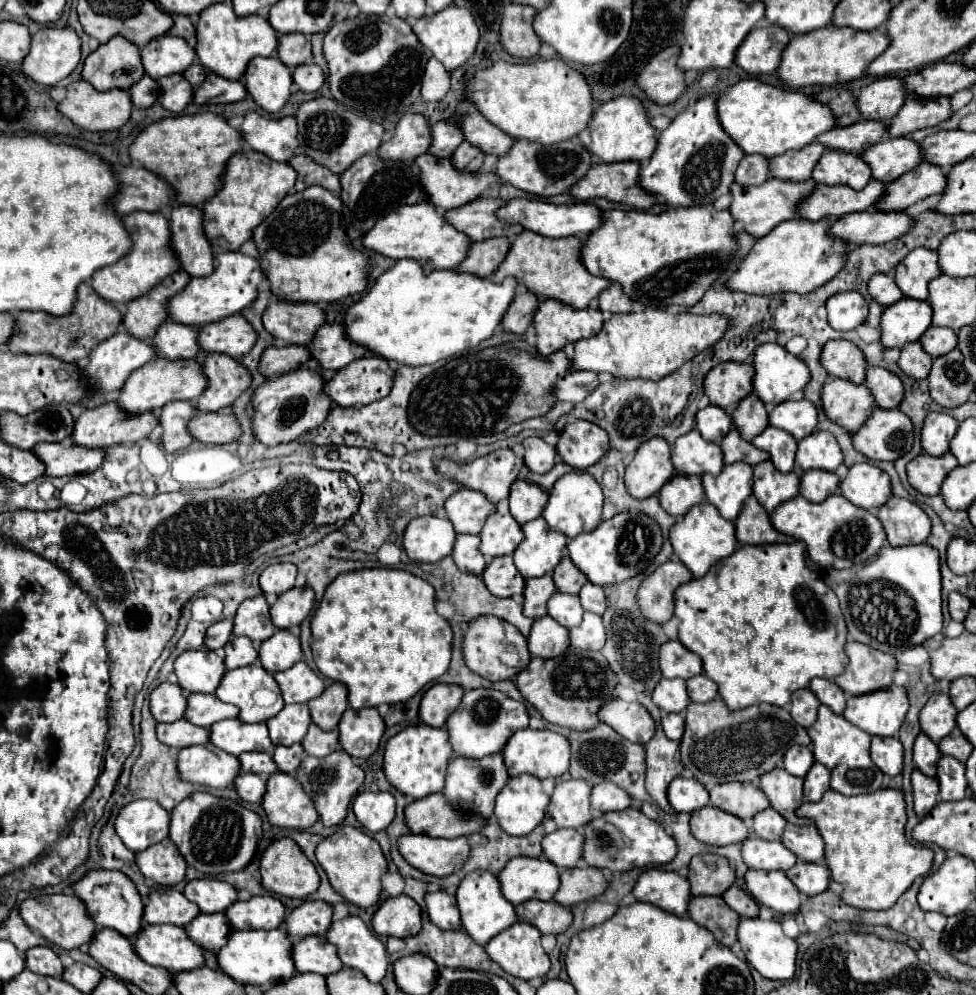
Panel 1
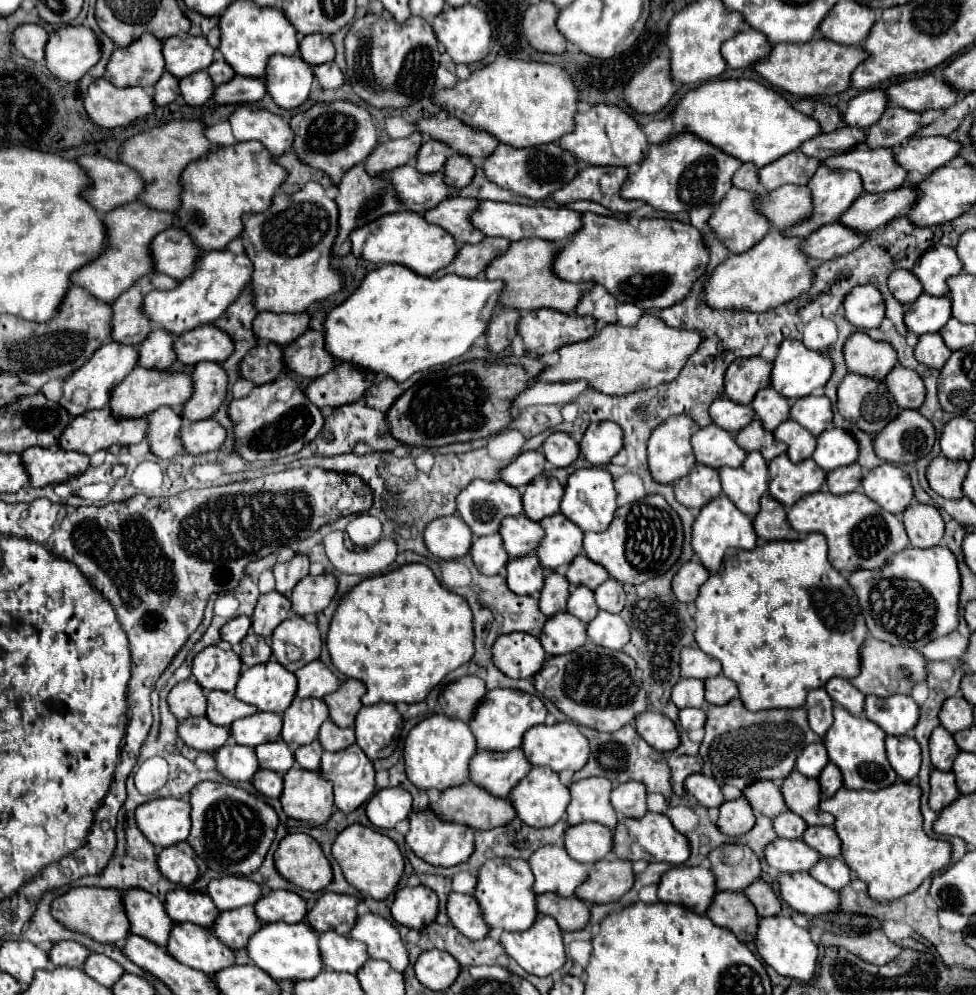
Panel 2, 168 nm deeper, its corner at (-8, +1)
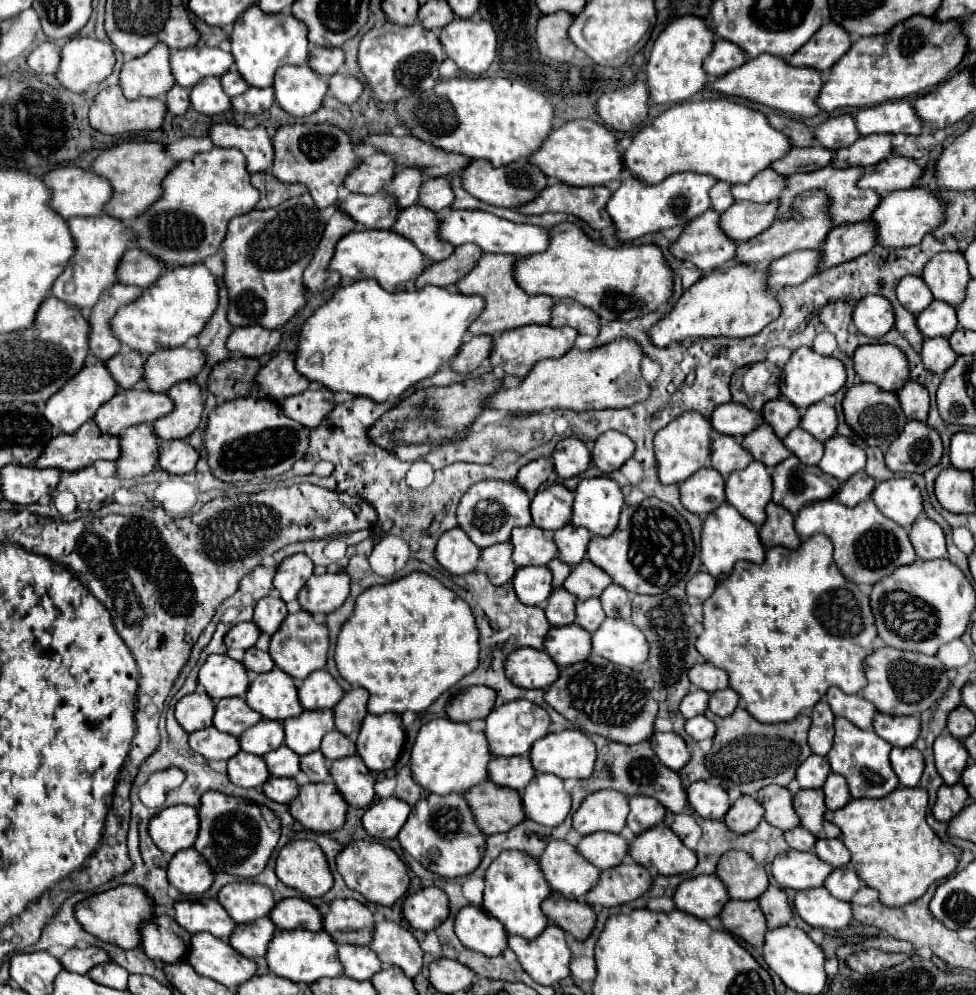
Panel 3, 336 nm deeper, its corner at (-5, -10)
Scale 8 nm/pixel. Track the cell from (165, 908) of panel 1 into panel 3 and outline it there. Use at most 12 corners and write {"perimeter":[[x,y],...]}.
{"perimeter":[[213,897],[175,903],[175,921],[190,934],[223,941],[237,923]]}

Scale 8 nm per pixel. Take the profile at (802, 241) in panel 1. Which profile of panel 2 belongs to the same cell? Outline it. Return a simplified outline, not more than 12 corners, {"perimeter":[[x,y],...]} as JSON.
{"perimeter":[[772,230],[706,282],[706,304],[766,312],[808,292],[804,240]]}

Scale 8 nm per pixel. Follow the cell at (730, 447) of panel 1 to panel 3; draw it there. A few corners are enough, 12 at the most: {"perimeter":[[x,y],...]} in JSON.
{"perimeter":[[769,423],[753,429],[741,445],[769,469],[791,451]]}

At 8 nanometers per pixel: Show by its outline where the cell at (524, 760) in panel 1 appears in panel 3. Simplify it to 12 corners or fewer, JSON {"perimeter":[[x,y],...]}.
{"perimeter":[[579,729],[549,733],[529,753],[535,771],[587,779],[597,751]]}

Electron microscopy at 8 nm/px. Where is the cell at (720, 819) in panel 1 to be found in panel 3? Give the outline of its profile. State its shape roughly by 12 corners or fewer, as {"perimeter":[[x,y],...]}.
{"perimeter":[[741,795],[725,815],[735,833],[753,831],[763,807]]}

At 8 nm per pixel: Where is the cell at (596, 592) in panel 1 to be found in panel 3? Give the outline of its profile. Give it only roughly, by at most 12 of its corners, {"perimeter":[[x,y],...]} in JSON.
{"perimeter":[[609,585],[601,595],[607,617],[631,617],[629,593]]}

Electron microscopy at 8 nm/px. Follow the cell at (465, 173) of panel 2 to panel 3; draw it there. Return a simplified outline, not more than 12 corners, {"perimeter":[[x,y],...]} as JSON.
{"perimeter":[[447,179],[421,183],[419,203],[433,213],[453,203]]}

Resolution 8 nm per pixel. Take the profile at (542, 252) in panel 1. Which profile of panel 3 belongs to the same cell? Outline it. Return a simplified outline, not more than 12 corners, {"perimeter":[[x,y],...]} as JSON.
{"perimeter":[[483,253],[457,291],[481,295],[469,333],[547,325],[553,299],[513,279],[515,255]]}

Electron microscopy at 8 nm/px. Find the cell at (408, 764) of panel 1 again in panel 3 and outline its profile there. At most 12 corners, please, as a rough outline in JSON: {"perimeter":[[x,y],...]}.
{"perimeter":[[433,719],[411,751],[429,793],[487,779],[489,743],[467,723]]}

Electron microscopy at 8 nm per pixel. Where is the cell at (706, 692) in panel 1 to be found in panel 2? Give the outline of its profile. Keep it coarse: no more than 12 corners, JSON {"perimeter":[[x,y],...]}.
{"perimeter":[[722,674],[704,682],[708,704],[738,696],[736,684]]}

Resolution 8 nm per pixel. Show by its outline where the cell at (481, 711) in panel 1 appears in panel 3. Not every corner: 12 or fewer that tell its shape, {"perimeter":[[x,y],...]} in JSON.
{"perimeter":[[527,699],[497,705],[485,735],[497,757],[525,755],[549,733]]}

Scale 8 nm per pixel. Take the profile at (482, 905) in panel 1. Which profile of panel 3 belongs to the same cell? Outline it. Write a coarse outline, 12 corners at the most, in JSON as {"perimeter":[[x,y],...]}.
{"perimeter":[[503,851],[483,909],[509,935],[535,939],[551,887],[535,857]]}

